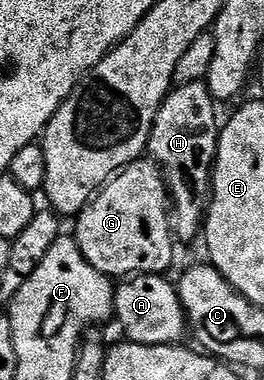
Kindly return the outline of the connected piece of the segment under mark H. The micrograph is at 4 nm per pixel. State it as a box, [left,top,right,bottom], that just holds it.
[148,83,218,241]

